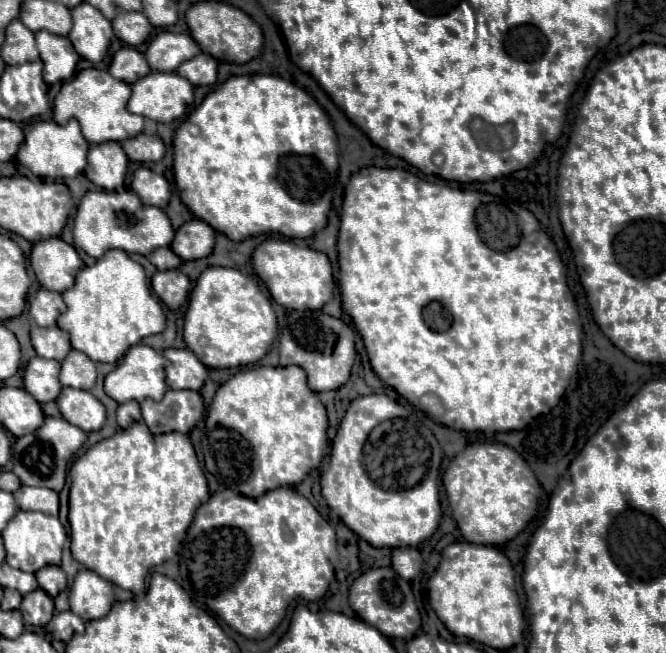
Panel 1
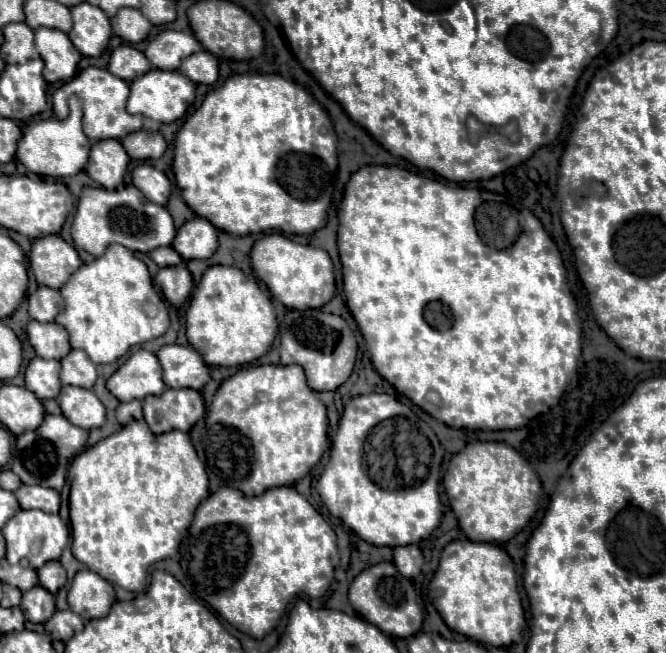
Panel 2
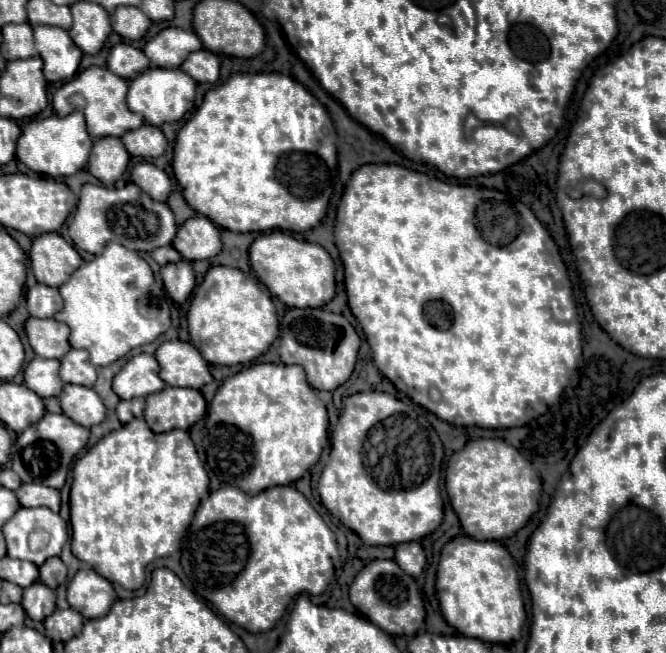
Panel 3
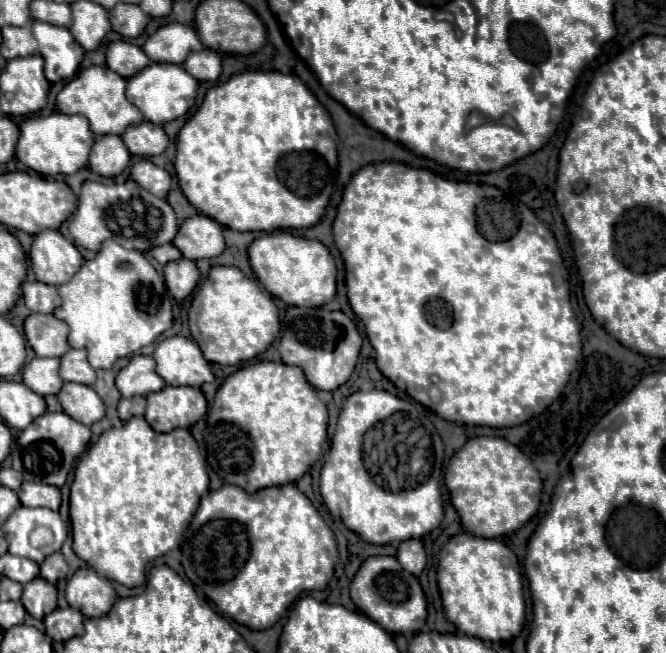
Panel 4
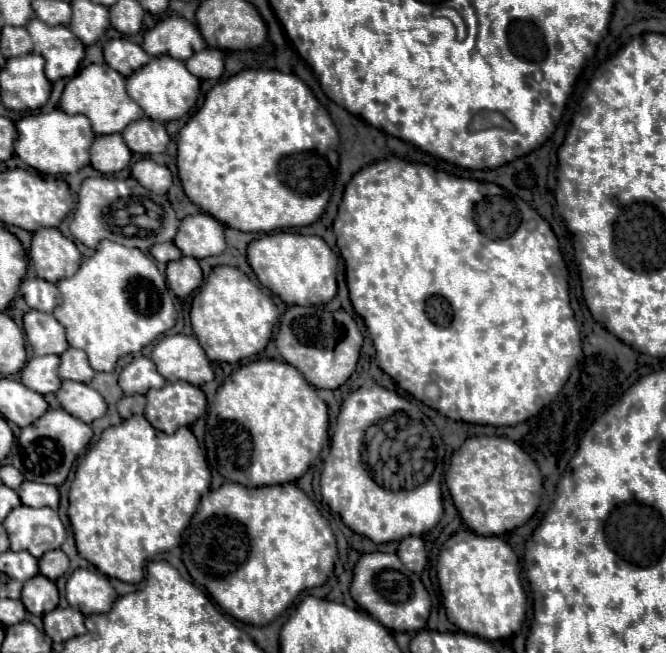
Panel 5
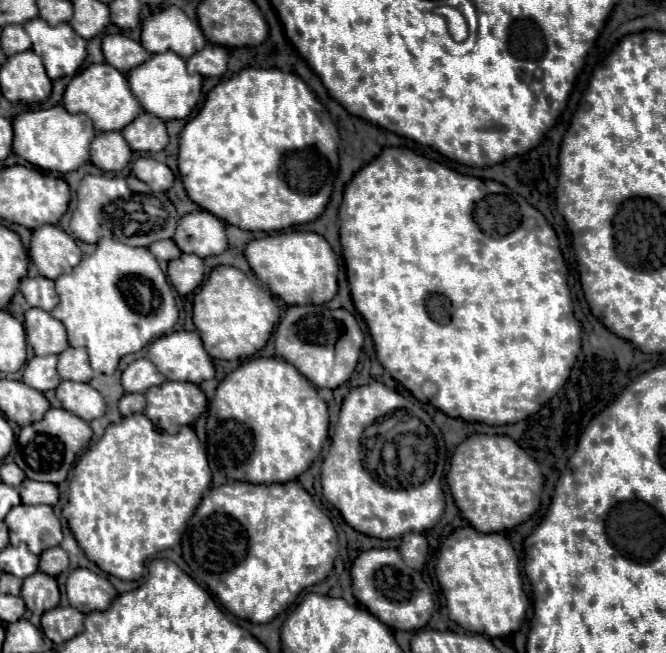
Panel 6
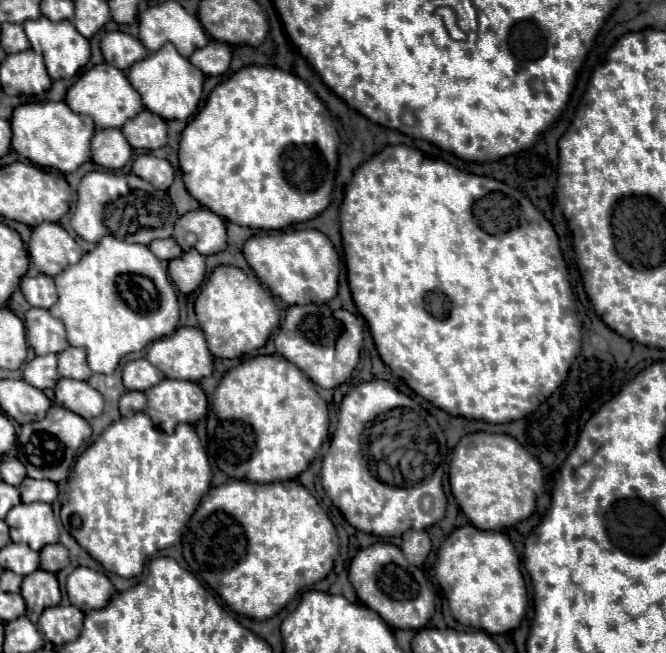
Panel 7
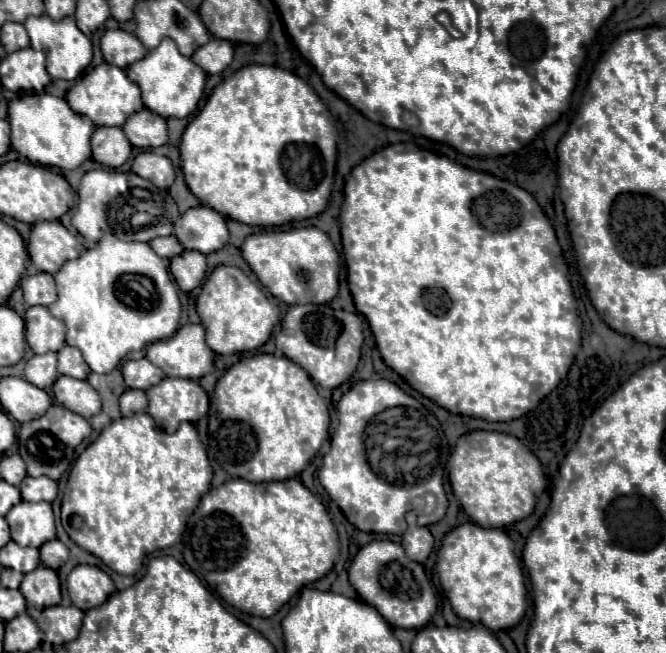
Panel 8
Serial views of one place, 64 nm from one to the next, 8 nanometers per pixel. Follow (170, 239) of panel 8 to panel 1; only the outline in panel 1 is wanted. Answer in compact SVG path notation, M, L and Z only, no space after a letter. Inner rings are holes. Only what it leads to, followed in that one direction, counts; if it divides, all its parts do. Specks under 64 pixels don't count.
M158 248L148 256L148 260L158 268L158 270L174 270L180 268L182 260L170 250L170 248Z

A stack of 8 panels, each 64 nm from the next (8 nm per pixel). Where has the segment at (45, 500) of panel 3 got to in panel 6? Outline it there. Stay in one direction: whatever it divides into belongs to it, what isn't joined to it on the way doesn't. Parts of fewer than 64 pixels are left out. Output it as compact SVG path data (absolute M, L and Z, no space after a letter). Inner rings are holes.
M24 480L18 486L20 498L24 504L48 504L54 506L58 502L58 488L54 484L44 484L36 480Z

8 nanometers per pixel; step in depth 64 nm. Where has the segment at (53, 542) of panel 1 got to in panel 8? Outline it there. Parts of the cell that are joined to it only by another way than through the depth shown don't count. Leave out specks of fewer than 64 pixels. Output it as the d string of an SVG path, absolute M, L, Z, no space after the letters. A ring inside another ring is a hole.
M20 502L6 514L6 520L10 524L12 540L20 546L40 548L44 542L50 542L50 540L56 538L54 512L52 512L52 506L48 502Z

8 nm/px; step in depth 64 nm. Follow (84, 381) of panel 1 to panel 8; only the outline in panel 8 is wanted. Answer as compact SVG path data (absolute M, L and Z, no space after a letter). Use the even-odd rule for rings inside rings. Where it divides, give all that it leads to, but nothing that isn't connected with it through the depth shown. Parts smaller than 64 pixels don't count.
M64 346L58 352L58 372L64 376L72 376L78 380L86 380L90 374L88 364L82 358L82 352L74 346Z

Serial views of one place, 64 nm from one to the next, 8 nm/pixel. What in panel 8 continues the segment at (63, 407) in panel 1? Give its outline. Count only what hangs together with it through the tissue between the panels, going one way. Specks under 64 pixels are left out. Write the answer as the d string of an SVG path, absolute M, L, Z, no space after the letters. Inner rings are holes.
M60 376L56 380L54 398L58 404L84 418L92 418L102 408L98 392L86 380L76 380L70 376Z

